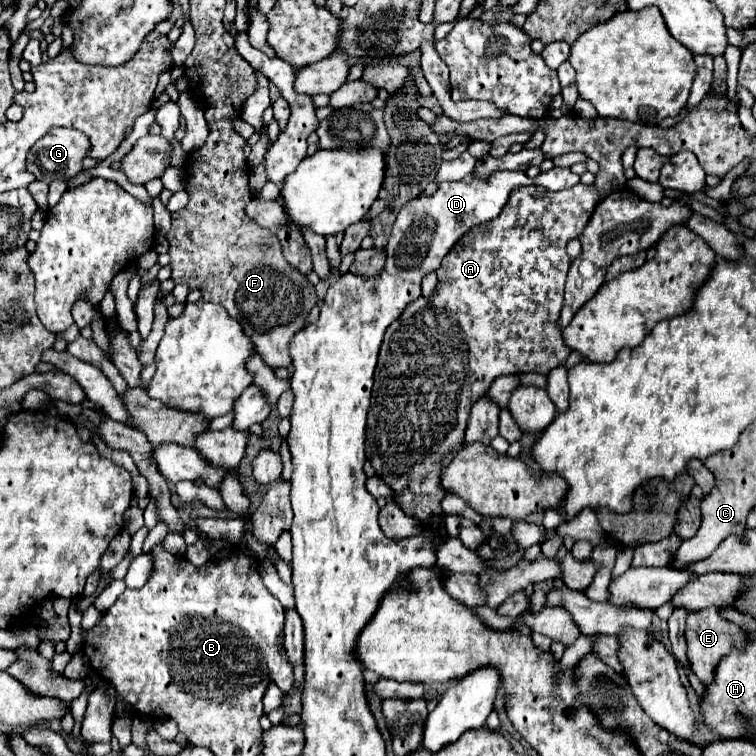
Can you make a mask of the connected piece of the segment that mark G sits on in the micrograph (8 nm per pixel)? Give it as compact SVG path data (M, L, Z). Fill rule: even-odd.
M56 127L48 131L28 151L28 171L44 183L70 181L82 171L82 159L88 151L88 137L76 129Z

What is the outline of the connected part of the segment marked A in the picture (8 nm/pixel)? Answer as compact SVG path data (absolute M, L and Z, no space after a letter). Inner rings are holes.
M578 183L556 193L538 185L518 187L496 219L472 227L444 257L436 271L436 291L430 297L412 301L386 329L368 411L366 457L372 461L378 477L396 491L396 503L402 511L420 519L422 525L430 515L444 515L440 501L446 491L440 487L440 471L462 447L470 409L484 397L488 385L502 375L530 371L548 375L550 369L564 365L570 355L558 327L570 267L566 243L582 233L596 203L598 193L594 185Z

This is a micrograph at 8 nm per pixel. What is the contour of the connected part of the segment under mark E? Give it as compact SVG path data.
M706 607L702 611L694 611L688 615L686 621L686 641L688 641L688 659L692 663L692 671L696 673L696 677L700 677L702 683L710 685L716 665L720 663L720 657L726 657L732 649L744 649L748 645L748 637L744 633L744 629L740 629L734 623L728 623L724 619L718 617L716 607Z

